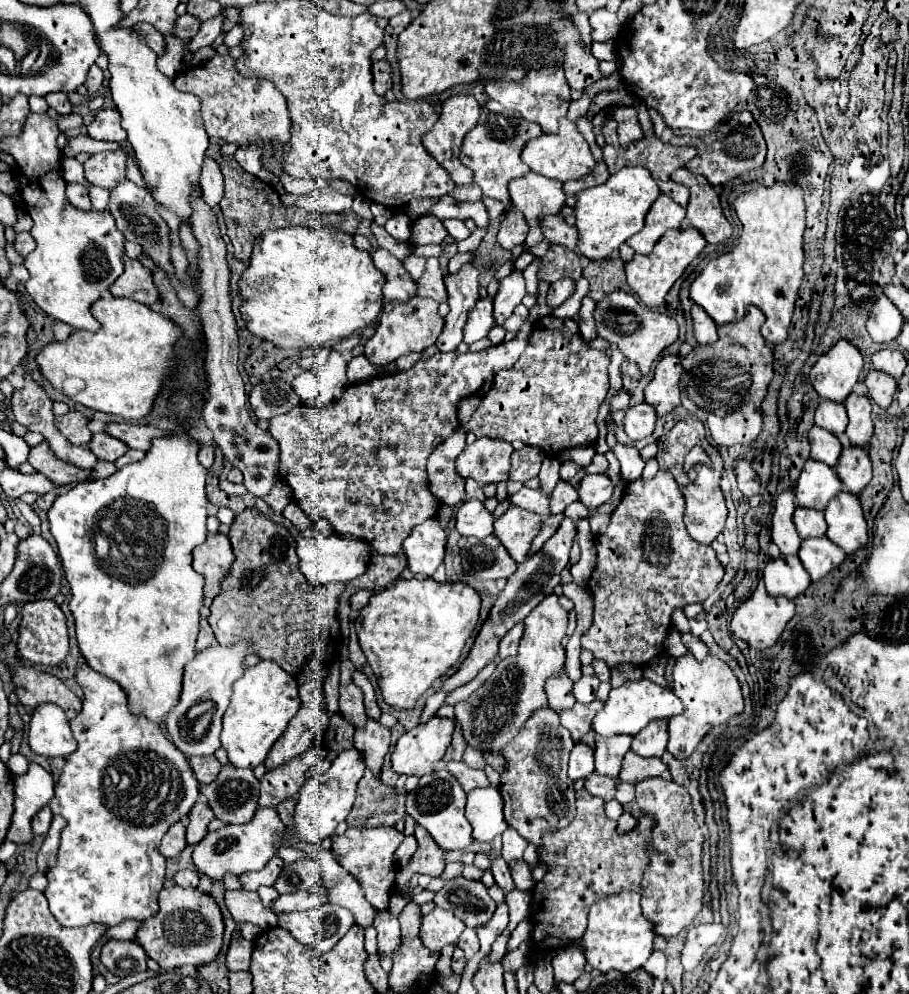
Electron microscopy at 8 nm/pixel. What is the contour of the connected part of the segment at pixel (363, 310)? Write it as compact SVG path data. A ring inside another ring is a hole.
M279 228L279 230L267 230L263 232L255 246L253 246L253 254L249 258L249 266L247 270L241 274L241 280L239 280L239 298L243 300L239 312L245 320L245 326L247 330L253 334L253 336L259 336L261 340L267 340L267 342L273 342L275 346L279 348L319 348L319 346L325 346L325 344L337 344L345 338L349 338L351 334L359 332L361 328L367 328L369 324L373 324L373 320L377 318L381 306L383 306L383 288L385 284L385 278L383 274L373 266L371 262L371 256L367 252L361 252L353 246L353 238L345 232L337 232L337 230L329 230L329 228L321 228L321 230L313 230L313 228Z

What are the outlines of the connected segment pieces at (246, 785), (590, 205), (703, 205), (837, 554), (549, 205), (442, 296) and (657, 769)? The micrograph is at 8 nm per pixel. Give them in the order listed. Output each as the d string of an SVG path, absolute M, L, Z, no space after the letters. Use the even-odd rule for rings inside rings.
M223 766L221 772L217 774L217 778L211 784L201 786L199 790L207 798L207 804L215 812L215 816L221 818L227 824L245 824L245 822L249 822L253 818L253 814L257 810L259 780L253 776L253 770Z
M625 166L617 174L609 176L605 184L587 188L577 194L575 210L575 228L579 232L577 250L589 260L609 258L627 238L637 234L645 224L645 212L661 194L657 182L649 170L641 166Z
M685 168L675 170L671 174L671 178L679 184L689 186L689 190L691 190L691 198L687 204L687 216L685 216L685 222L681 224L681 228L689 228L689 226L697 228L709 244L727 242L733 230L721 212L719 196L713 190L713 186L705 180L699 182L699 178L689 174L689 170L685 170Z
M821 536L803 540L799 548L799 558L805 570L809 572L811 580L817 582L819 578L827 576L833 568L837 568L847 558L847 554L839 546L833 546L827 536Z
M527 172L525 176L509 182L509 194L513 204L525 214L525 220L529 224L525 246L533 248L543 240L537 216L559 214L559 210L565 206L565 192L561 188L561 182Z
M427 258L425 274L417 280L417 296L427 296L437 302L447 300L447 290L443 284L443 272L439 270L437 258Z
M629 750L629 754L625 754L625 758L623 758L619 782L635 784L649 776L661 776L665 772L667 772L667 764L663 764L659 758L643 758Z

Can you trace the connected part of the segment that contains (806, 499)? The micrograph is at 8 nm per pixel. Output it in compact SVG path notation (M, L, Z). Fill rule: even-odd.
M813 458L805 462L801 476L795 482L797 504L815 510L825 510L825 506L831 502L831 498L837 496L839 490L841 480L837 478L837 472L825 466L825 462L817 462Z

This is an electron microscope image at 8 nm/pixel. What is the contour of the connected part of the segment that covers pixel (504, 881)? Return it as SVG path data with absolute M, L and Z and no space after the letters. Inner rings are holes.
M495 858L493 860L493 866L491 866L491 872L495 876L495 882L497 886L503 888L503 892L511 892L513 890L513 880L511 880L511 872L509 872L509 866L503 858Z

